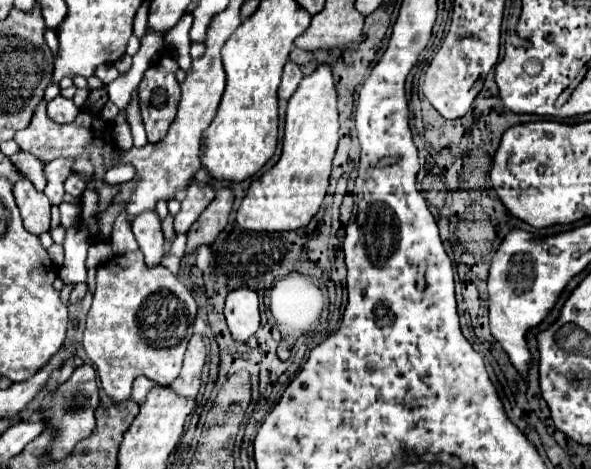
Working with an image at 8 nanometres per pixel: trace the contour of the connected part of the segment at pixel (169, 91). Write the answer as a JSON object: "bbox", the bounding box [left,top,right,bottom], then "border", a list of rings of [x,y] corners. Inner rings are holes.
{"bbox":[138,53,180,143],"border":[[[164,53],[156,65],[152,65],[146,73],[144,79],[138,87],[138,99],[140,99],[140,115],[144,121],[144,129],[148,135],[150,143],[158,143],[160,139],[164,139],[164,135],[168,133],[170,123],[176,117],[176,107],[180,101],[180,83],[176,81],[176,71],[178,71],[178,63],[174,61],[174,57],[170,53]]]}

